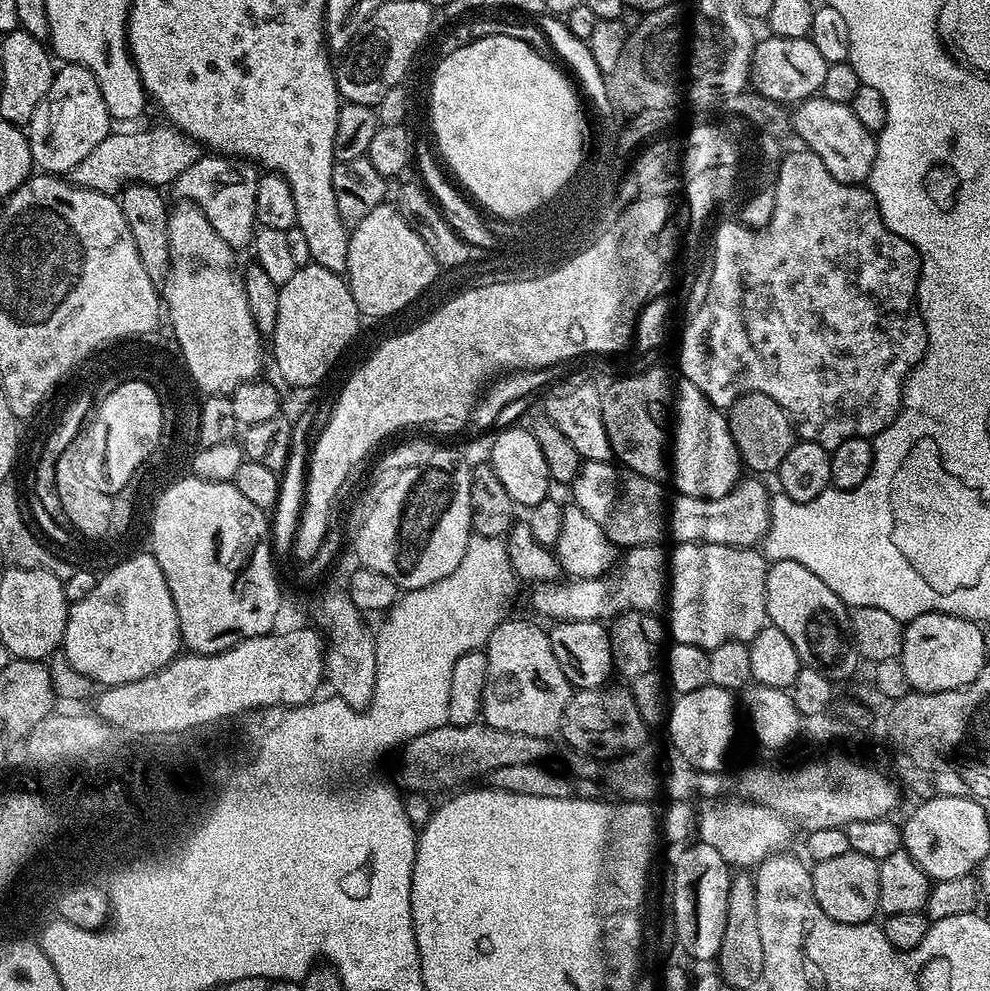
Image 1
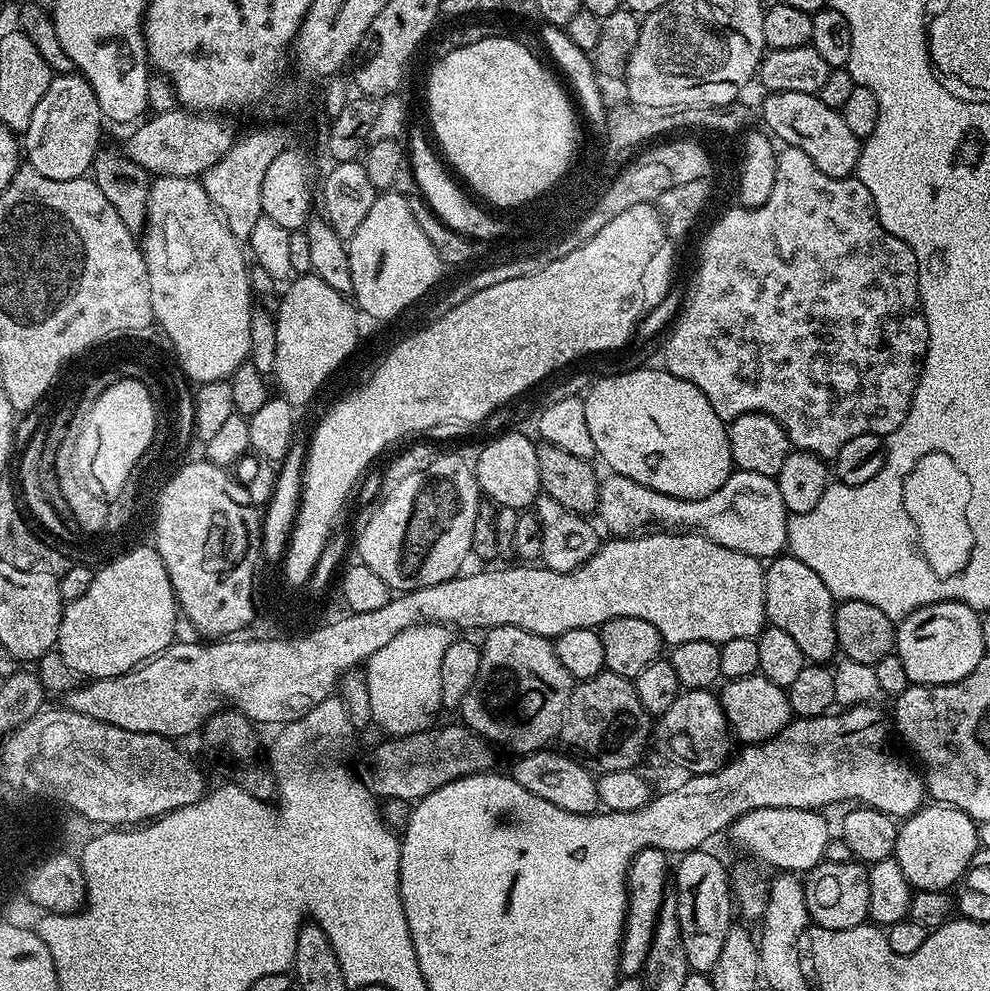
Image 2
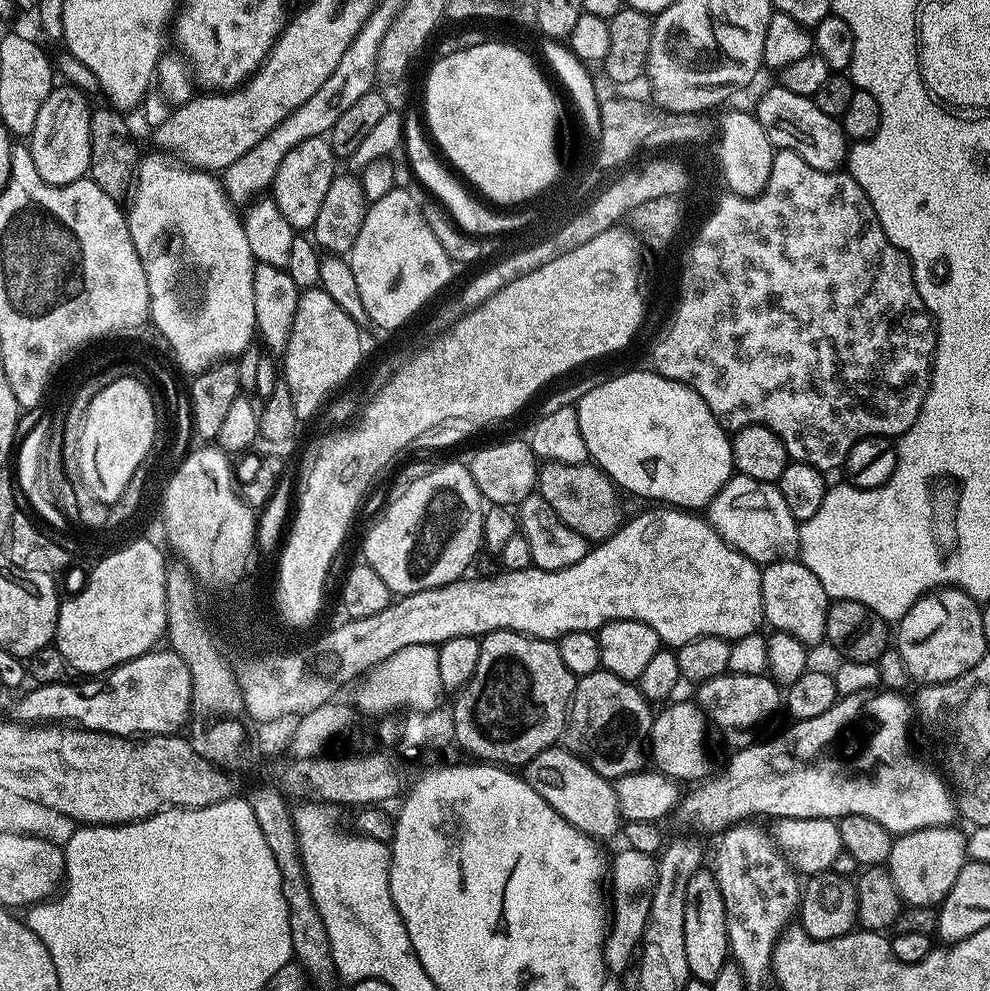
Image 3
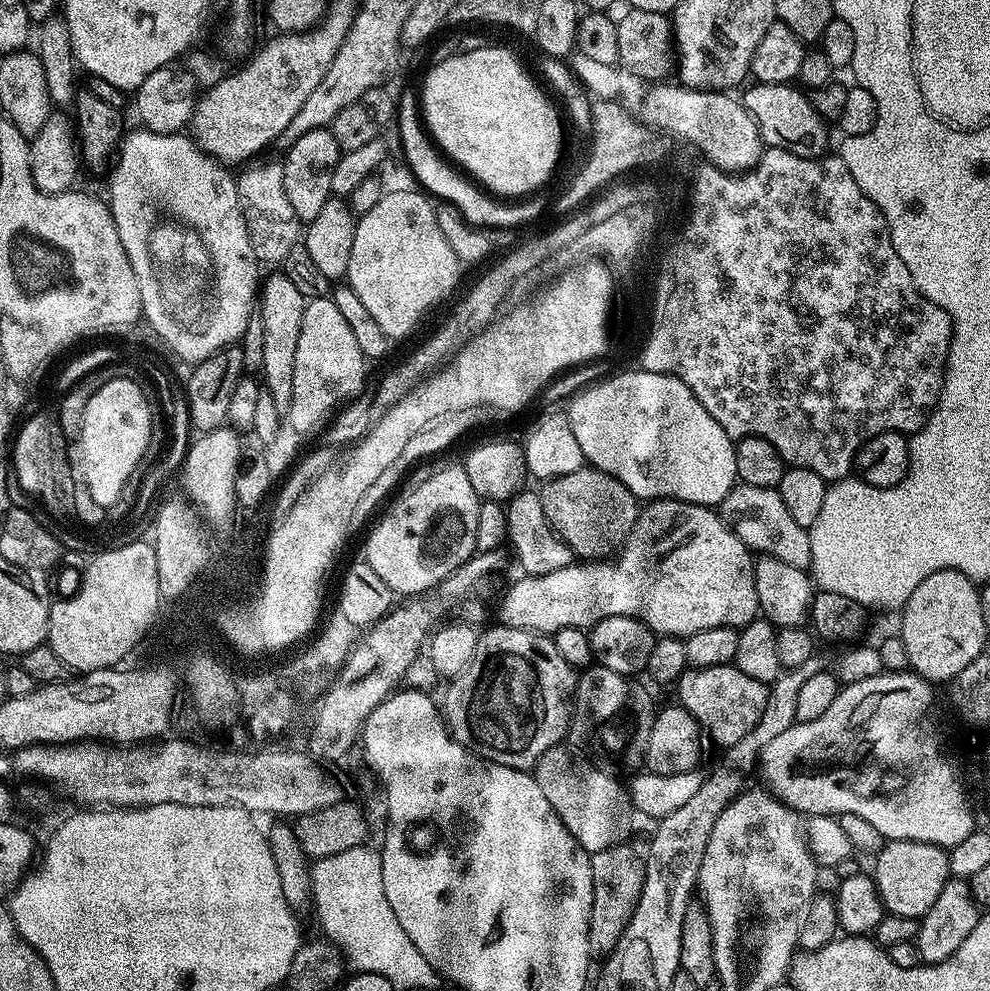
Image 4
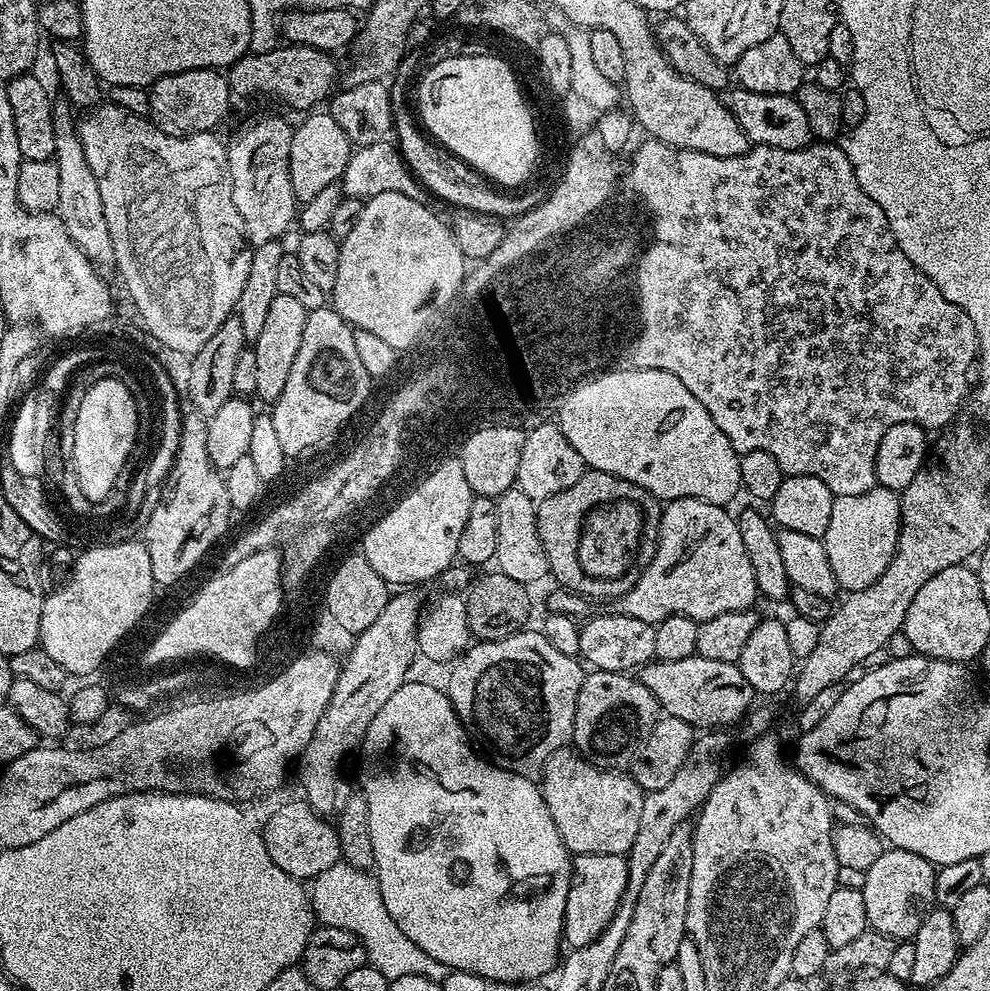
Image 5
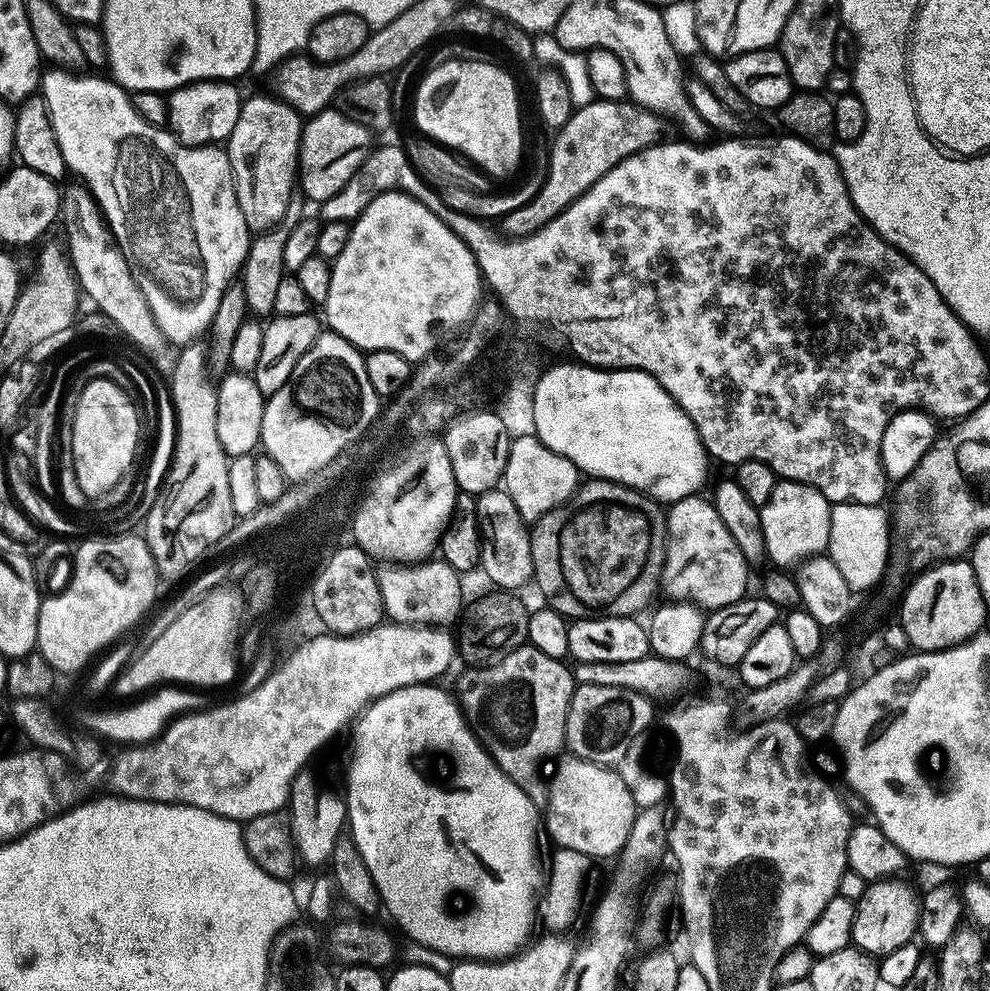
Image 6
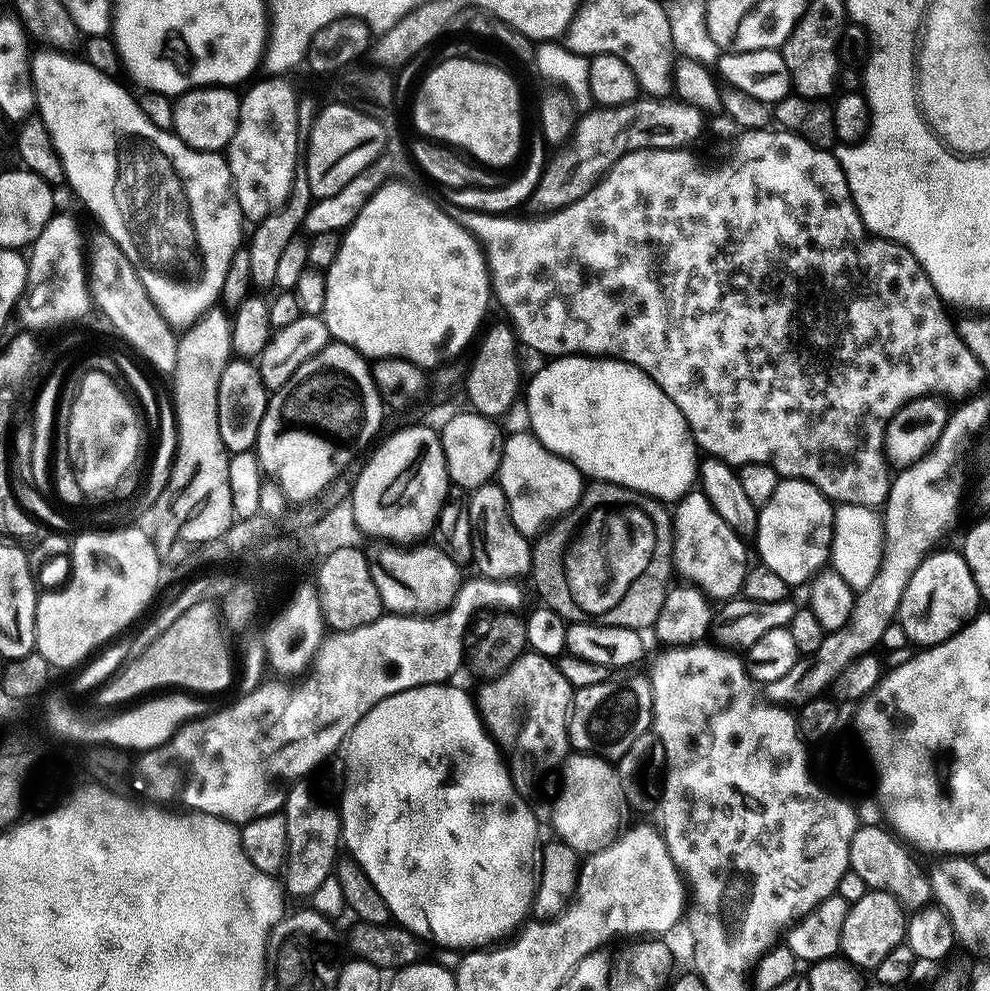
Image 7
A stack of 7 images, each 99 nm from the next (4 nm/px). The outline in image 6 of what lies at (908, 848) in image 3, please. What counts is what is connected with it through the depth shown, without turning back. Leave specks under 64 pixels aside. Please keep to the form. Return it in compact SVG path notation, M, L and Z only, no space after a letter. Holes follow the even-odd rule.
M889 878L869 883L864 897L856 904L856 917L852 927L852 944L861 952L879 958L898 946L913 943L920 923L921 897L900 878Z

